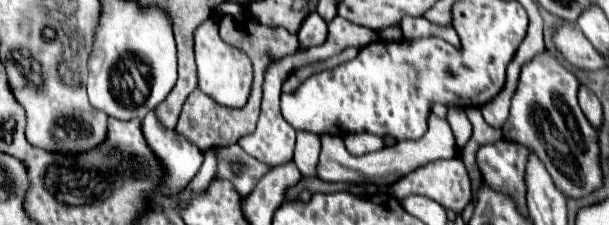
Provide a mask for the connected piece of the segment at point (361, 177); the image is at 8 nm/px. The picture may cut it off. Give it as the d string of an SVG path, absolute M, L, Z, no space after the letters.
M431 113L429 121L427 121L427 131L421 139L417 141L401 141L393 147L385 147L381 151L375 151L371 155L363 155L363 157L353 157L345 145L343 139L337 135L324 134L321 138L322 150L319 155L319 165L317 165L317 173L323 181L353 181L353 183L365 183L365 185L377 185L377 187L389 187L395 181L399 181L401 177L405 177L407 173L415 171L417 167L435 161L435 159L451 159L453 155L457 155L457 147L455 147L455 139L451 133L451 127L445 119L439 119L437 115Z

